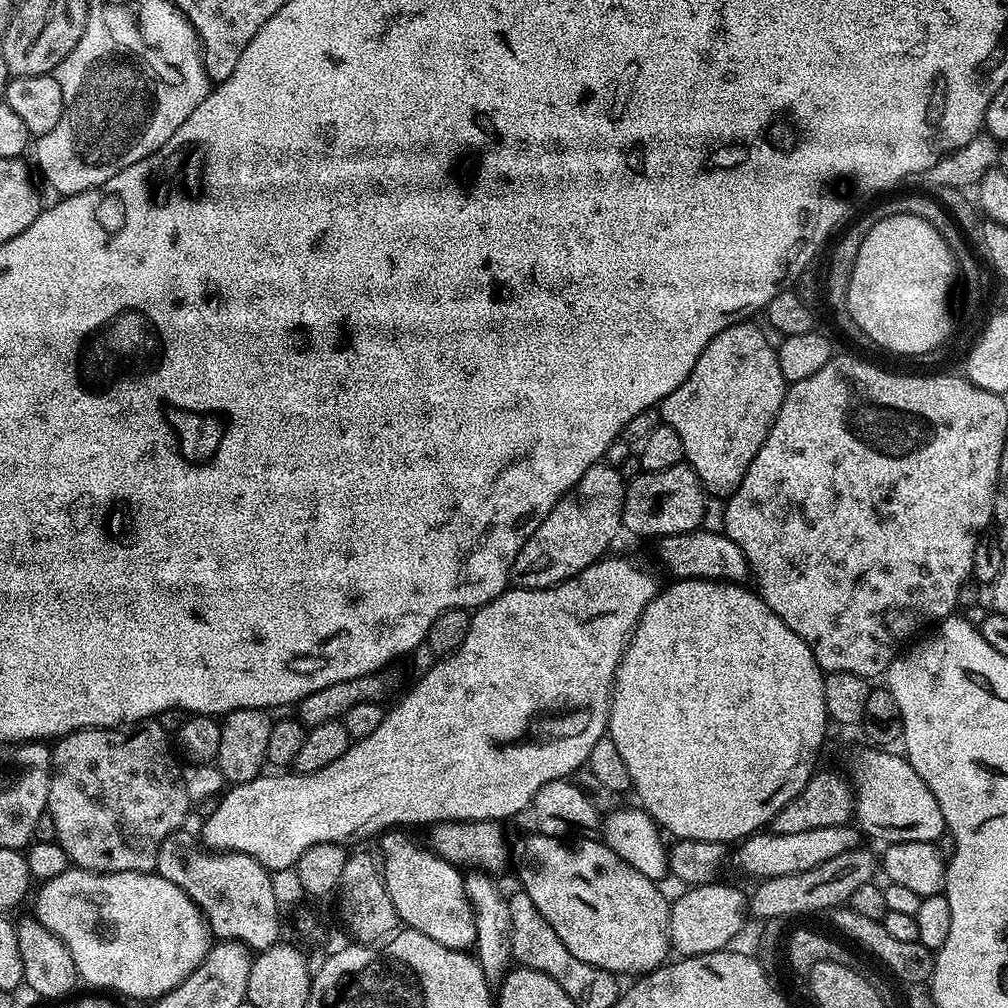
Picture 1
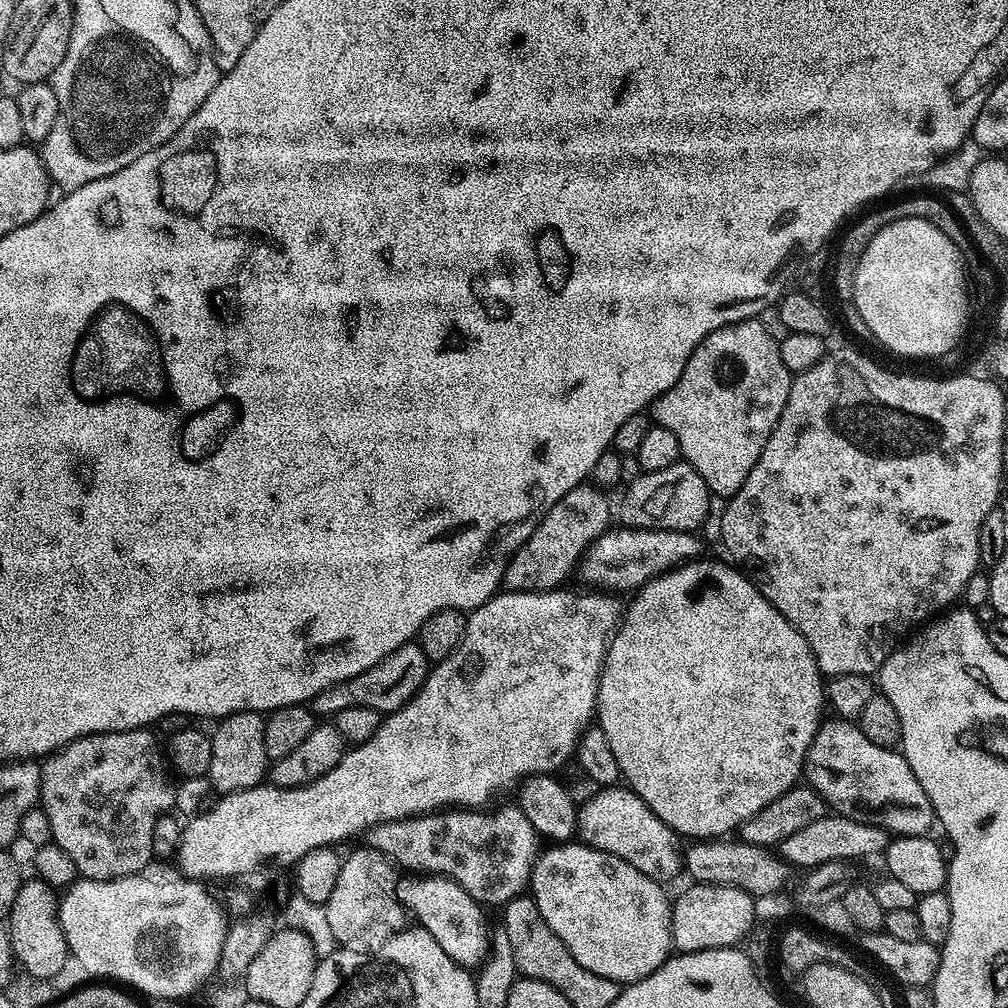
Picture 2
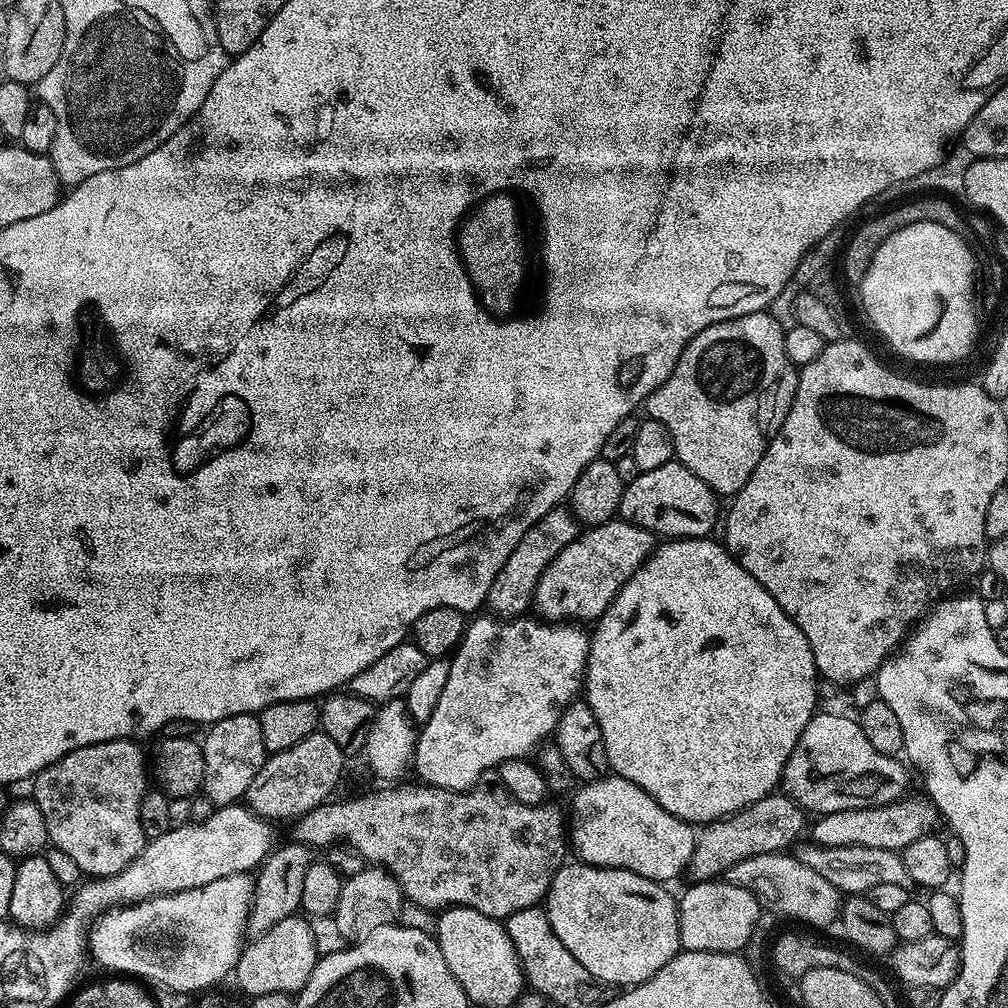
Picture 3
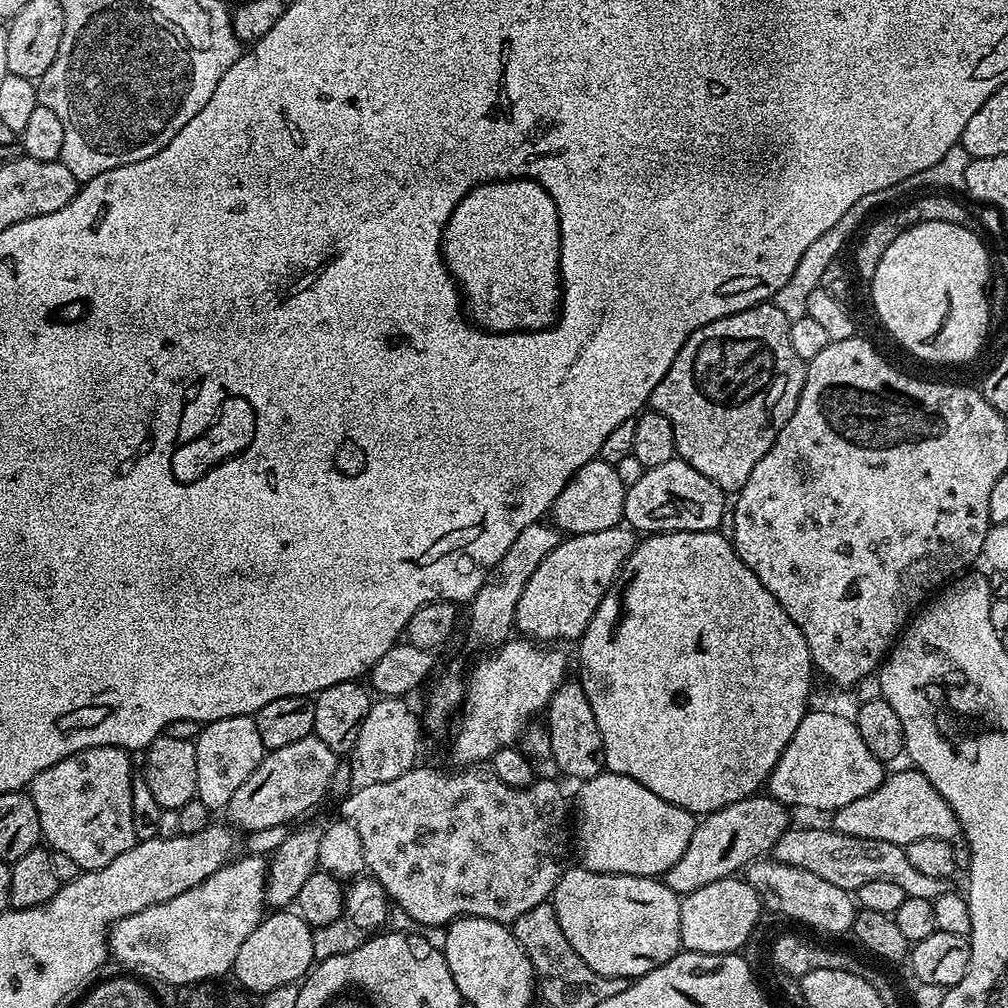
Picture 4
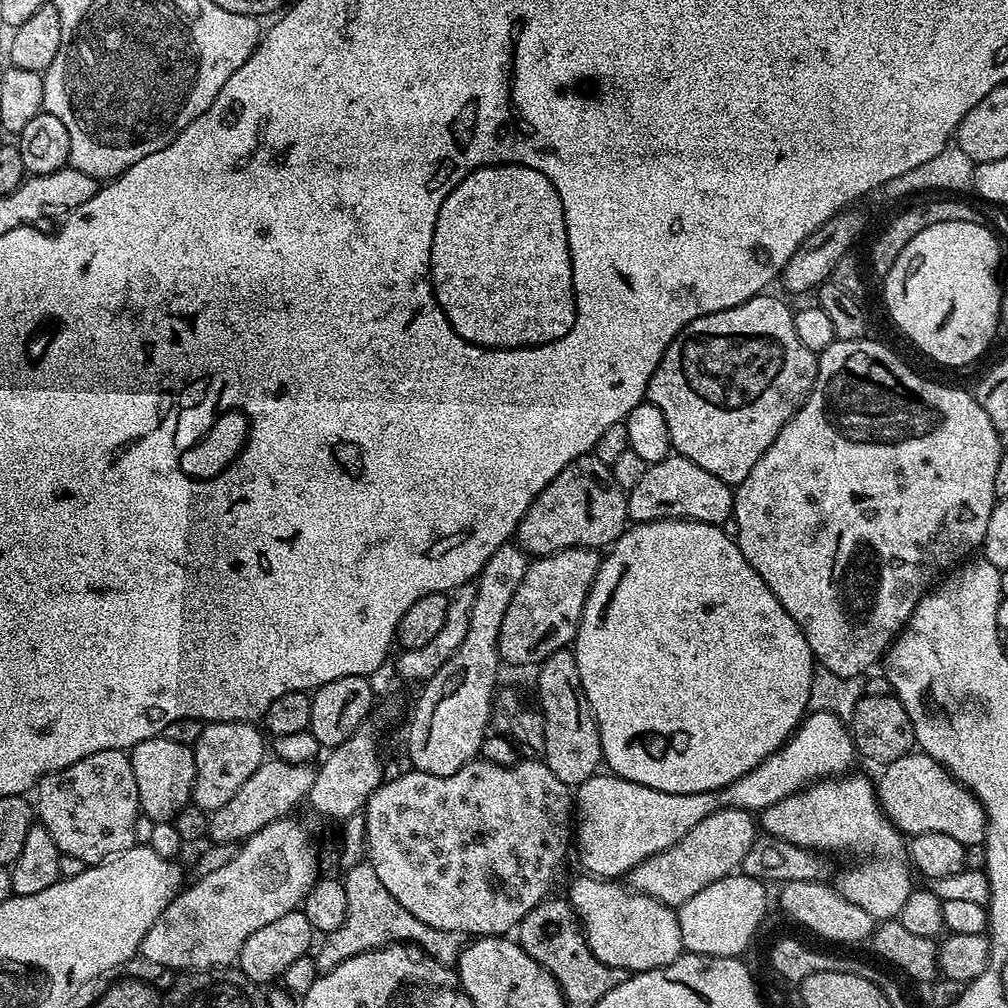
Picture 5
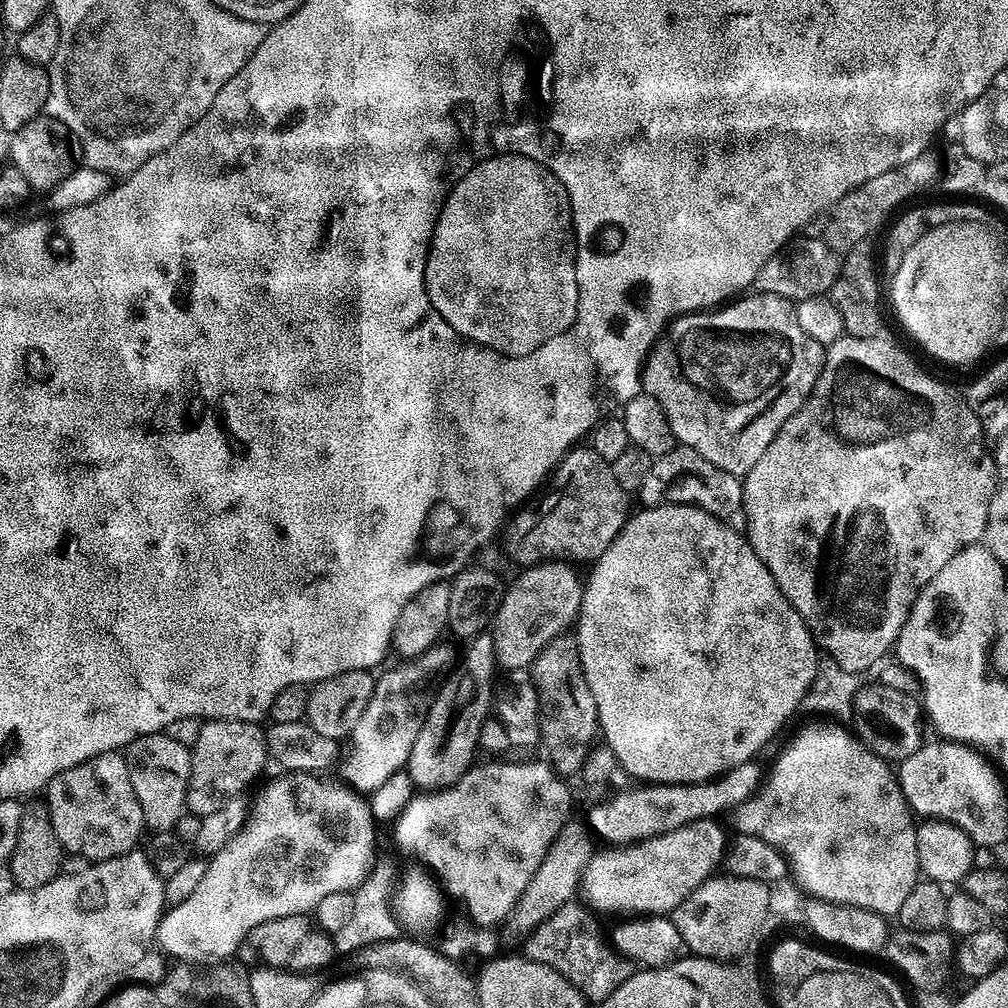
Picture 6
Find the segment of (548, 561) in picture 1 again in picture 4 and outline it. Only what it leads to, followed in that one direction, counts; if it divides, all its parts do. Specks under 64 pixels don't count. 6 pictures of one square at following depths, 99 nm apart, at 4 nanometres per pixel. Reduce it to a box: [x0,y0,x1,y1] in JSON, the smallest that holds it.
[468,522,561,650]

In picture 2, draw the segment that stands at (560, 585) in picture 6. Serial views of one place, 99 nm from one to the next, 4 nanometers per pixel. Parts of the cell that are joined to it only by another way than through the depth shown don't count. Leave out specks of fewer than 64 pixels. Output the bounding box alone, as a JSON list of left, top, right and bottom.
[578,526,701,594]

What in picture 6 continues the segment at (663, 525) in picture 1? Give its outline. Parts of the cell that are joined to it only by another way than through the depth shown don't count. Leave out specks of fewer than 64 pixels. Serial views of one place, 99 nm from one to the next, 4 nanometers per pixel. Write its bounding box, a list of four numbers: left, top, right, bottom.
[638,446,744,518]

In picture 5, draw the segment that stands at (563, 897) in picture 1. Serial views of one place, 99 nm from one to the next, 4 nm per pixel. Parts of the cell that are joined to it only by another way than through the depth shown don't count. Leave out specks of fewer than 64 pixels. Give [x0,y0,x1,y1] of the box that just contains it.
[566,874,685,974]

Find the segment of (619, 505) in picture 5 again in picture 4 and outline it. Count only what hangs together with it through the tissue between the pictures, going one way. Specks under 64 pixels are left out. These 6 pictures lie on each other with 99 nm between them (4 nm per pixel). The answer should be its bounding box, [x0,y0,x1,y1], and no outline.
[550,458,626,536]

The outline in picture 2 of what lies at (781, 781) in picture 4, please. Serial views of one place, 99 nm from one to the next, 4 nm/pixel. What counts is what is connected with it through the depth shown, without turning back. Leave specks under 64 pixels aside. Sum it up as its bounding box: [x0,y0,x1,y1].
[803,718,934,836]

